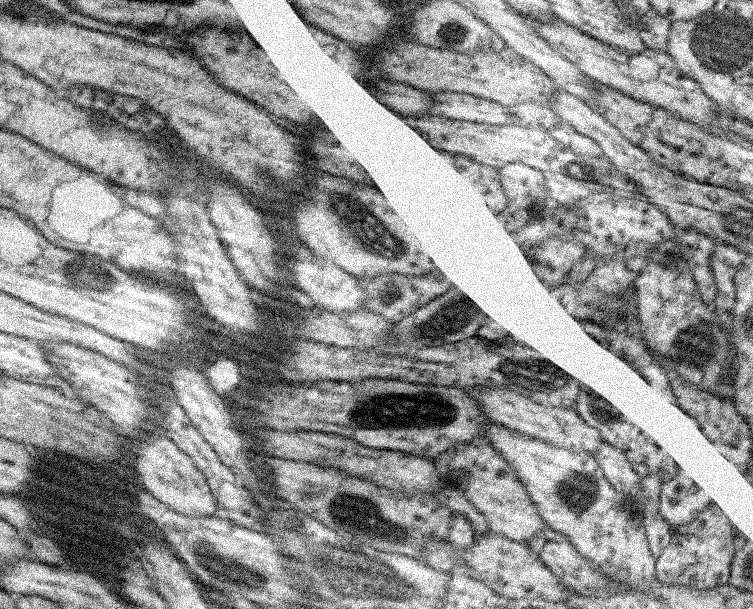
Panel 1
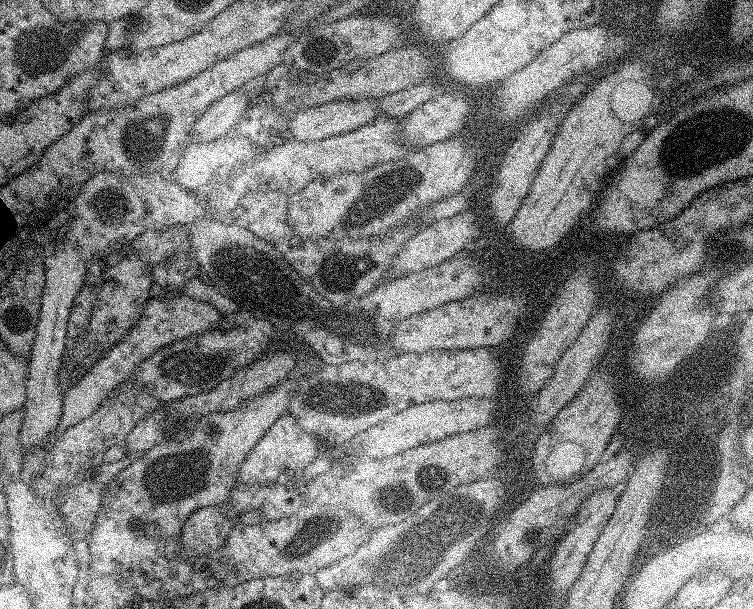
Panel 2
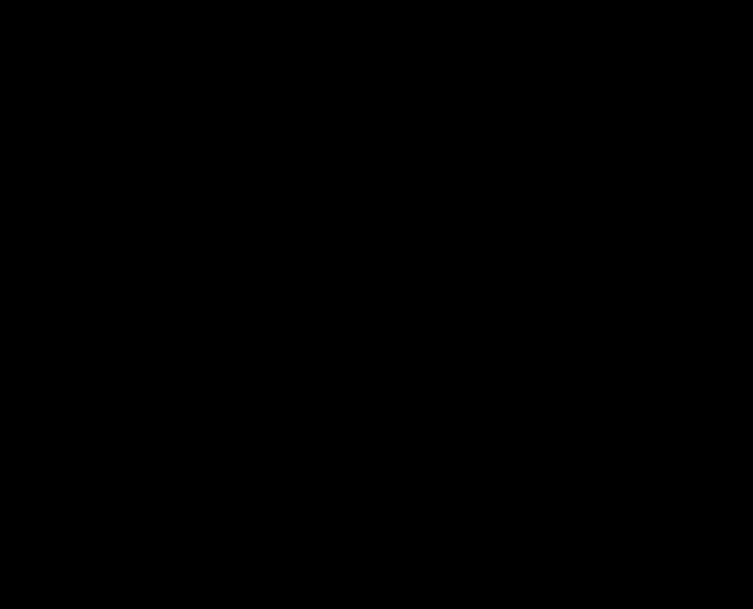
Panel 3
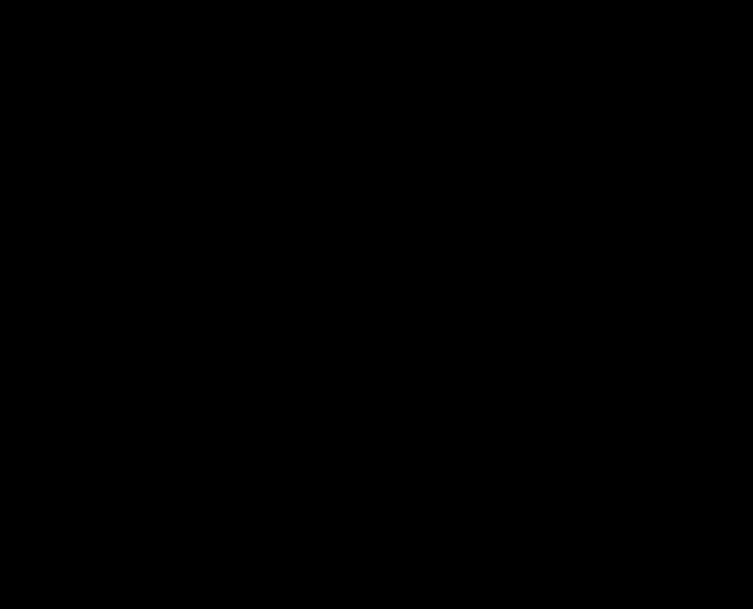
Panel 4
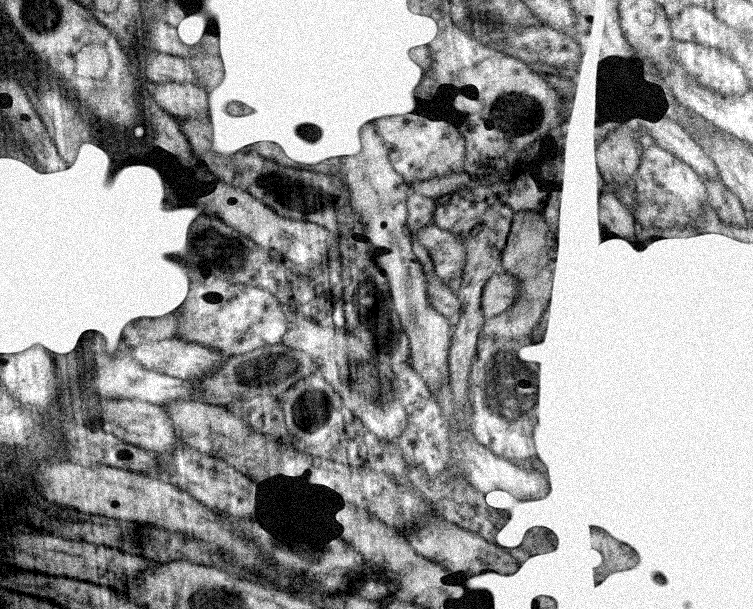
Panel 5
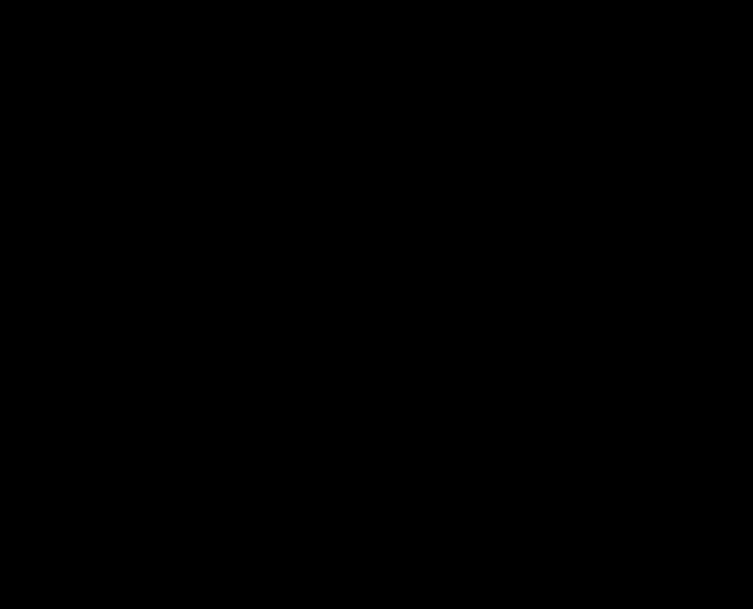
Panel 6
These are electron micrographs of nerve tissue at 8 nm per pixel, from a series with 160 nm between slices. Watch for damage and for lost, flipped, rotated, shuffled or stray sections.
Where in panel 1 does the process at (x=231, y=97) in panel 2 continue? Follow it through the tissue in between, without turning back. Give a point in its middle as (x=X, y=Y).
(x=714, y=210)

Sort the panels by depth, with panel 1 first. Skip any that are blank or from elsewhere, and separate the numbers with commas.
1, 2, 5

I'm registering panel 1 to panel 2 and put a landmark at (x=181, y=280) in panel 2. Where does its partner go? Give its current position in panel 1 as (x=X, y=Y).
(x=598, y=254)

